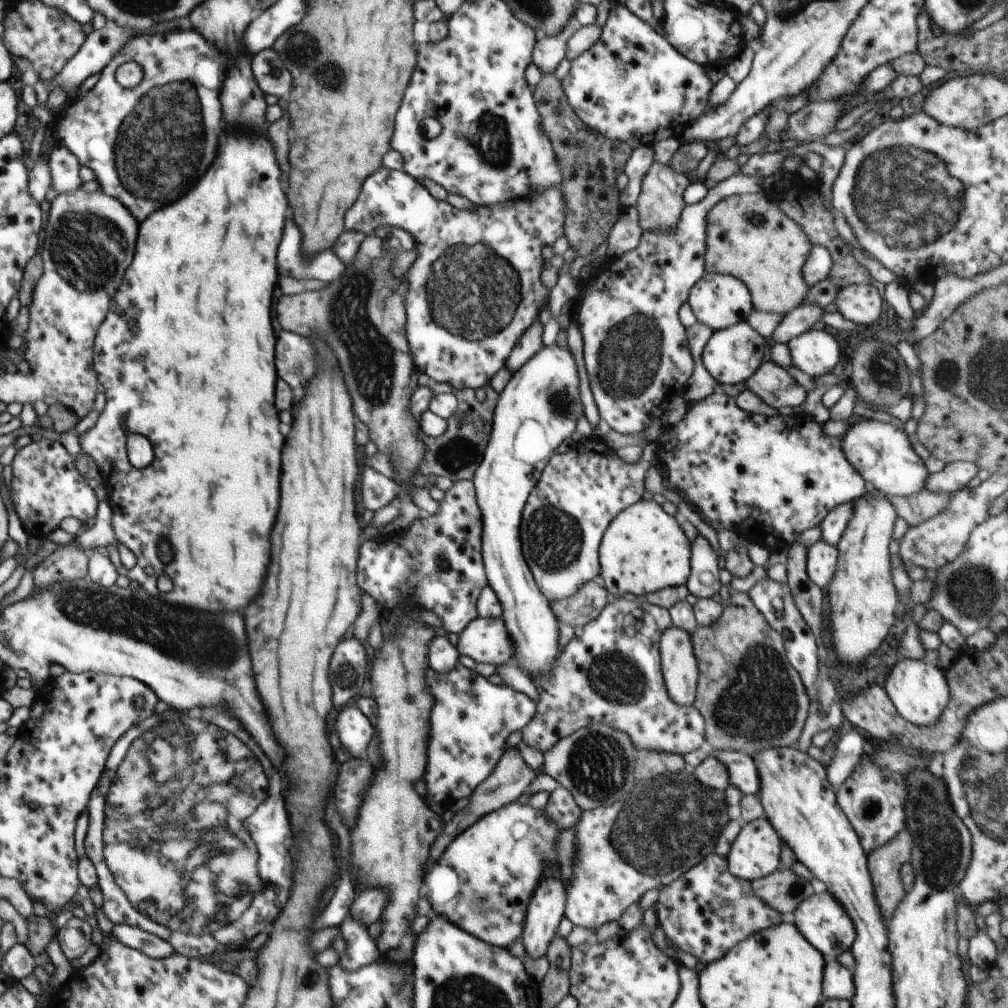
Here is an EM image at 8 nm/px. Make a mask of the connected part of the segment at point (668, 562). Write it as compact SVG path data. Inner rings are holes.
M643 498L625 508L612 520L599 546L599 564L606 590L618 598L624 596L640 600L647 594L687 583L691 573L691 543L675 517L666 513L656 501Z

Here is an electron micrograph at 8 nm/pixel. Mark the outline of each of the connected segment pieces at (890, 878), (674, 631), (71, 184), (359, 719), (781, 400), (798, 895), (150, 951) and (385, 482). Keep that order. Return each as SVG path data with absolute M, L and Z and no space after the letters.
M904 828L890 842L875 848L867 856L874 898L886 924L907 893L900 879L900 868L911 860L913 846L914 837Z
M672 625L658 640L664 682L677 705L692 705L697 698L698 661L692 633Z
M55 146L47 162L50 167L52 188L62 193L80 188L83 183L80 179L79 160L66 147Z
M358 706L344 708L338 716L336 728L338 728L338 734L340 734L340 742L354 756L360 756L368 748L370 738L374 734L374 728L372 728L370 720L360 712Z
M774 361L763 362L757 371L747 380L747 388L757 394L768 406L803 405L806 390L788 373L785 368Z
M778 868L771 875L751 881L751 887L762 902L780 914L795 912L795 908L818 888L786 868Z
M114 925L111 934L128 948L139 950L153 959L168 958L175 952L168 941L138 927Z
M372 468L362 472L362 502L366 508L380 510L382 506L388 506L396 498L396 492L398 484L394 480L384 478Z

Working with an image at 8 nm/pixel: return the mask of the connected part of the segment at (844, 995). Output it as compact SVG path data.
M836 959L827 960L823 970L822 994L826 999L852 1001L854 998L854 977L847 967Z

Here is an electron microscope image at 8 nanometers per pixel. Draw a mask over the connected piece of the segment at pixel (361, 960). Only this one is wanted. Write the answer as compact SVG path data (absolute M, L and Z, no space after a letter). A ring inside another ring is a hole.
M346 916L346 920L342 922L342 936L348 944L346 952L348 952L348 958L340 958L340 964L342 968L346 970L358 970L366 964L370 964L370 960L374 962L380 952L376 948L376 940L370 936L368 928L354 920L352 916Z

